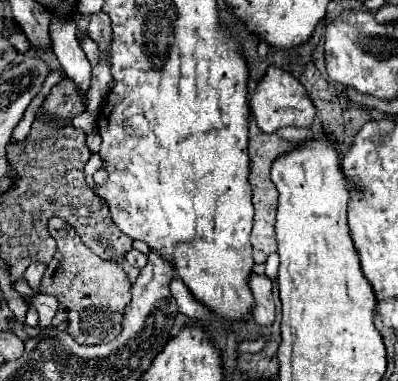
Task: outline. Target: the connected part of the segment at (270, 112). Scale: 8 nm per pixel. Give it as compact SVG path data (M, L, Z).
M270 66L264 74L264 78L258 82L254 96L252 96L252 114L258 124L258 128L266 134L276 132L282 126L302 126L308 128L316 116L316 108L312 100L308 98L304 86L294 78L288 70L282 70L278 66Z

